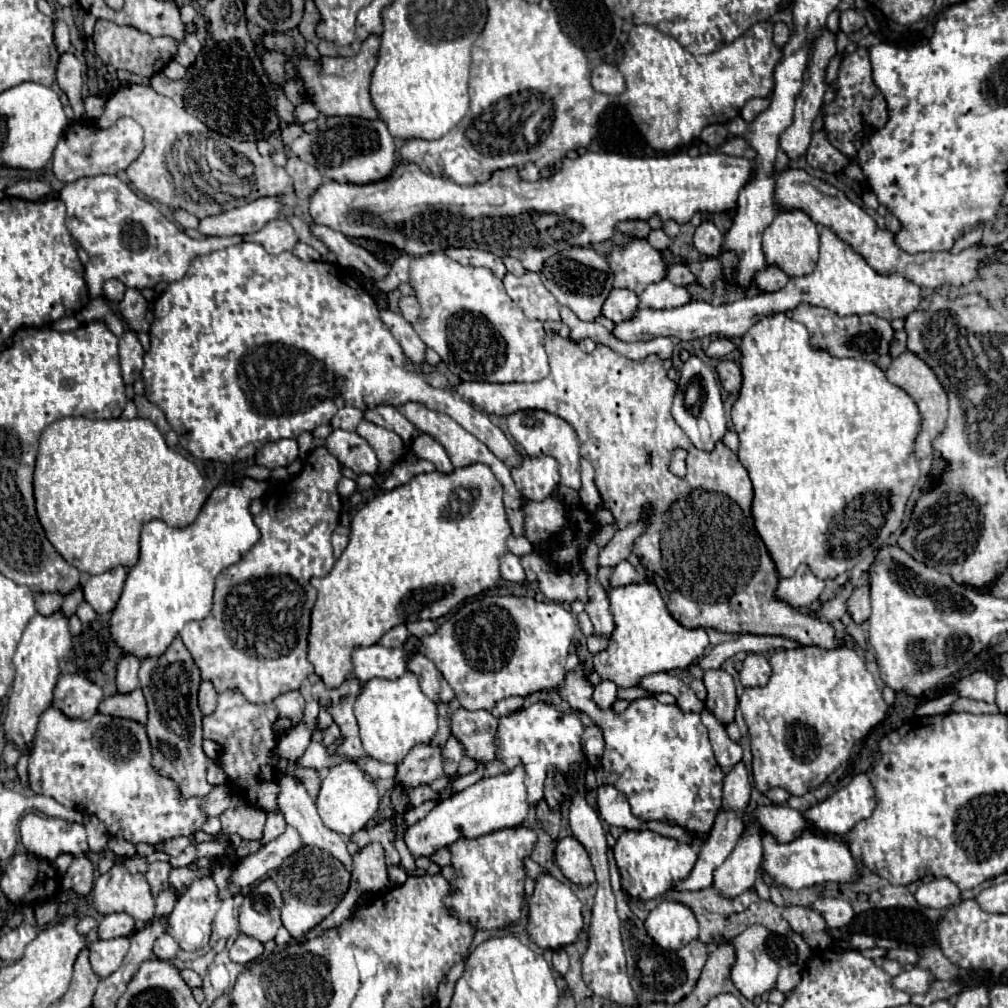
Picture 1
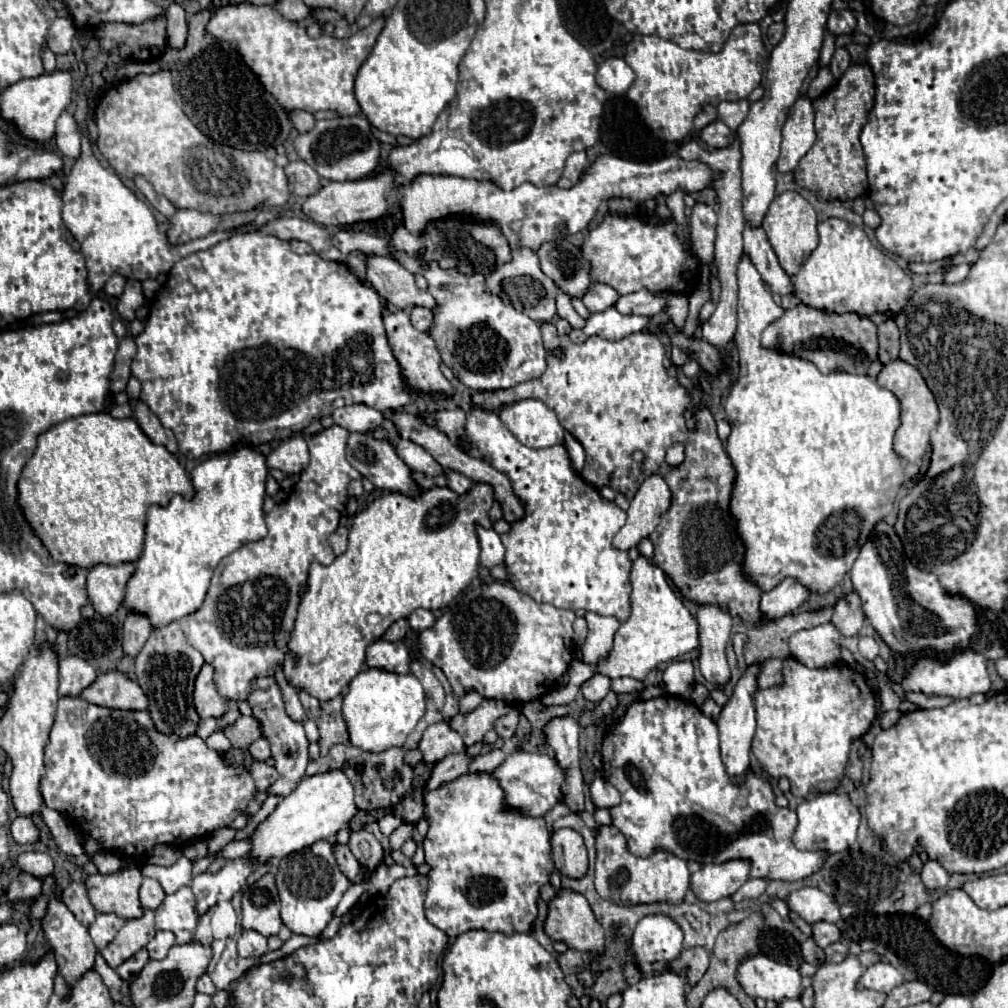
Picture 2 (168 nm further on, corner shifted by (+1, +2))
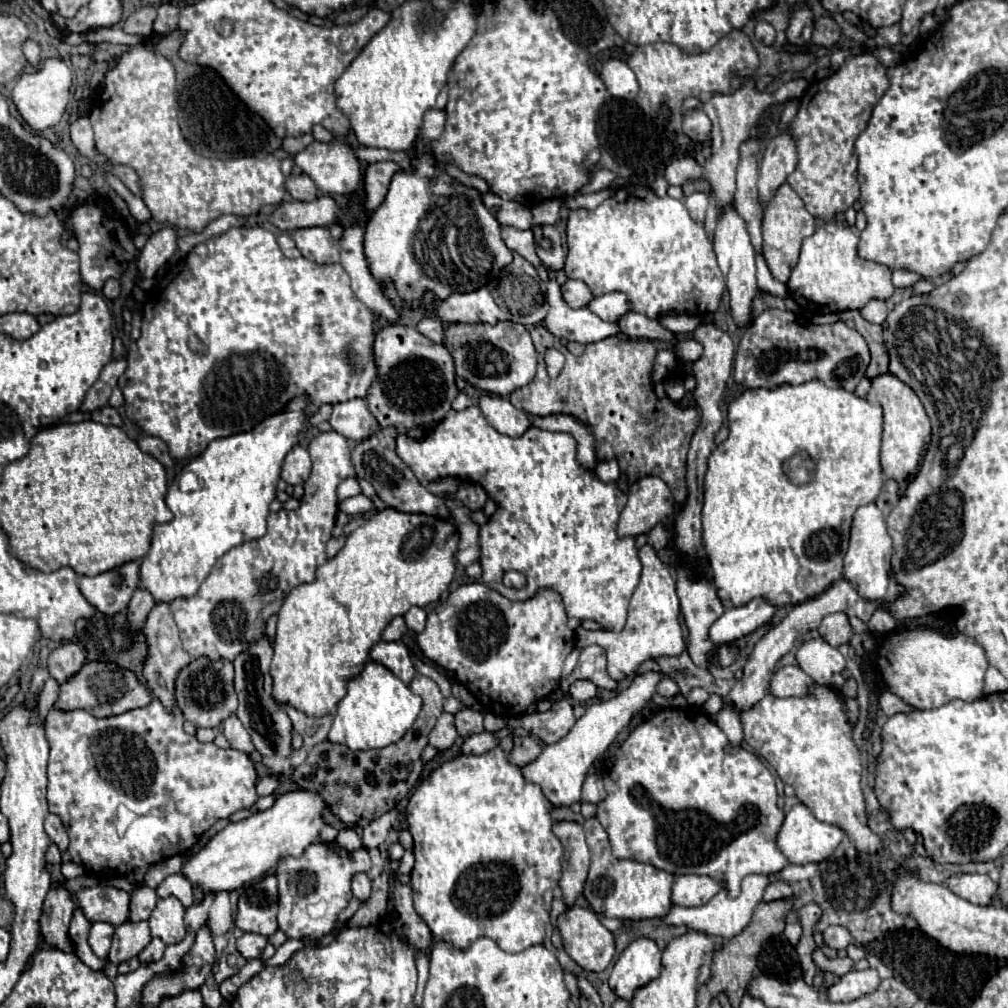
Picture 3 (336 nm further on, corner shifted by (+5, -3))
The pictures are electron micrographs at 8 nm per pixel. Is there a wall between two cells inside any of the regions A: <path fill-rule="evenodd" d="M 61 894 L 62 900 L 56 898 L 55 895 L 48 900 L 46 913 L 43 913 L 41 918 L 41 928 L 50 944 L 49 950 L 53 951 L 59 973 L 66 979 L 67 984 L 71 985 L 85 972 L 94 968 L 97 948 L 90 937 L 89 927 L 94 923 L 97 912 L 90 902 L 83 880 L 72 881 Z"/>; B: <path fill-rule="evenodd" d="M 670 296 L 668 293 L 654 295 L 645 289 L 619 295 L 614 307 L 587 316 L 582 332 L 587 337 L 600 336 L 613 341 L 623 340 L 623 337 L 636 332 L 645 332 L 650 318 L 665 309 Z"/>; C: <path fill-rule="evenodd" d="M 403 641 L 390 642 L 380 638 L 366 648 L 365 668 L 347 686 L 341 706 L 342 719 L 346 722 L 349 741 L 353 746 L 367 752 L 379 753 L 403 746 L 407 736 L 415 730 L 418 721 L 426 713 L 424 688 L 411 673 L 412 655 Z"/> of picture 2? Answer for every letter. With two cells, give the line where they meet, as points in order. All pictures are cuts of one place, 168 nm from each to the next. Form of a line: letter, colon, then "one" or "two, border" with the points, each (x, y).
A: two, border (60, 901), (79, 921), (88, 927)
B: two, border (613, 307), (623, 314), (645, 315), (649, 318)
C: two, border (366, 666), (380, 667), (395, 673), (410, 673)

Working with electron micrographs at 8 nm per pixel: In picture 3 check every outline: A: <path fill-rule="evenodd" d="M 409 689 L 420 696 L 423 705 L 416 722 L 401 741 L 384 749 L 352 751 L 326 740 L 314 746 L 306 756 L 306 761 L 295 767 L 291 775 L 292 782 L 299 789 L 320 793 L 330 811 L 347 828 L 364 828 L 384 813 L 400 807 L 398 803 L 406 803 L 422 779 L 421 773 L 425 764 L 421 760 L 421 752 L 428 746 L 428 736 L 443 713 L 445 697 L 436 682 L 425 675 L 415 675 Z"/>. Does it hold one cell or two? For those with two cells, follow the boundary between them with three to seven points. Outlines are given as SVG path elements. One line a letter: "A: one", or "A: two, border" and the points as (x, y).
A: one

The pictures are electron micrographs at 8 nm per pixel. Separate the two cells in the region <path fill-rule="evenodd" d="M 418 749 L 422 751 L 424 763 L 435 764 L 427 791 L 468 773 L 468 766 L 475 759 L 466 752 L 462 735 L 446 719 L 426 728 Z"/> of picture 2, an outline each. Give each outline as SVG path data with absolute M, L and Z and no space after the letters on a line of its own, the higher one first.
M443 719L426 728L418 749L422 751L424 763L435 764L451 753L462 752L465 744L457 729Z
M465 749L462 752L451 753L449 756L444 757L440 762L435 763L426 790L435 790L439 785L455 780L461 774L468 773L468 766L474 759Z

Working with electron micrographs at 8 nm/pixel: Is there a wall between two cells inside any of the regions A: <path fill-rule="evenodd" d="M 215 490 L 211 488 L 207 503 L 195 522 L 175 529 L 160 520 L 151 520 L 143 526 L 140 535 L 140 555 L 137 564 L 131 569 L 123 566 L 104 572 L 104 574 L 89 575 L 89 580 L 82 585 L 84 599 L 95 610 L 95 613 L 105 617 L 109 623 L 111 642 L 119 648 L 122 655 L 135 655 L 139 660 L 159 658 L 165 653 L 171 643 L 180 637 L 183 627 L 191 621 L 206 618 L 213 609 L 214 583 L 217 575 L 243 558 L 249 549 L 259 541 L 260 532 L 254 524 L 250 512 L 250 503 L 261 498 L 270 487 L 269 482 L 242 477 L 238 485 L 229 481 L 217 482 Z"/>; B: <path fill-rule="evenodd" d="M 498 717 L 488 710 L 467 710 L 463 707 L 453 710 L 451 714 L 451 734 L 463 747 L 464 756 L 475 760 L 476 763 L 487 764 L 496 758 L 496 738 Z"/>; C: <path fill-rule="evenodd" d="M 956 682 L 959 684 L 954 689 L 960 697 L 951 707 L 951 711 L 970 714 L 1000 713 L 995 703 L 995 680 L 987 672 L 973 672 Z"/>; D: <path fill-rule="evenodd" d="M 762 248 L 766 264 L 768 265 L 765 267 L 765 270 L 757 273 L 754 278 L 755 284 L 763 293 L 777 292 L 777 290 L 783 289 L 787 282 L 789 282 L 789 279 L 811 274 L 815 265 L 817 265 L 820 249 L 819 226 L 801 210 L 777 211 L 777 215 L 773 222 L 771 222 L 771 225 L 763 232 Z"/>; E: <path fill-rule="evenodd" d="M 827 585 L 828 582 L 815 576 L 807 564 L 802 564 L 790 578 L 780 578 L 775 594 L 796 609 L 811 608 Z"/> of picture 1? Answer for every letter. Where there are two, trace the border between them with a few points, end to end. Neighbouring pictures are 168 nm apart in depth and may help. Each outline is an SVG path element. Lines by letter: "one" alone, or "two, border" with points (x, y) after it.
A: two, border (128, 569), (120, 596), (108, 616)
B: one
C: two, border (960, 697), (970, 697), (994, 703)
D: two, border (767, 265), (777, 266), (790, 278)
E: one

